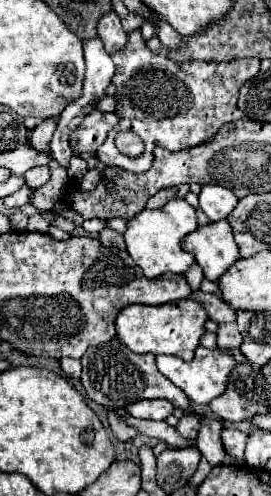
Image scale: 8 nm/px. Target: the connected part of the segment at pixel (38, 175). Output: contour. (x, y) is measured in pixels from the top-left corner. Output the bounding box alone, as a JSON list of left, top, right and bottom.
[24,166,50,190]

